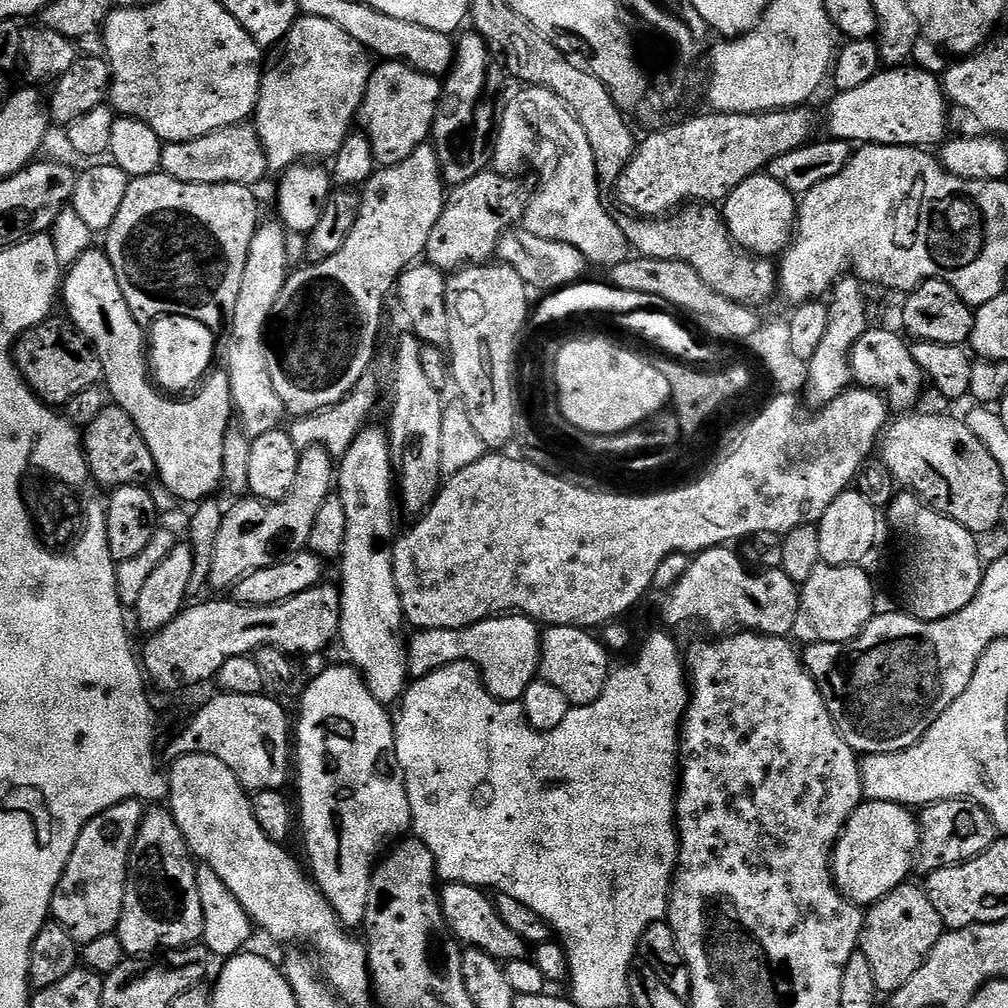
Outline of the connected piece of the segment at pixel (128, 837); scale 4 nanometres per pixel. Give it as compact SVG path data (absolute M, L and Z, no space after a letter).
M139 800L118 802L93 818L78 834L78 842L74 842L74 854L70 854L70 862L66 862L66 870L54 890L50 916L78 946L111 936L120 927L128 859L145 811Z

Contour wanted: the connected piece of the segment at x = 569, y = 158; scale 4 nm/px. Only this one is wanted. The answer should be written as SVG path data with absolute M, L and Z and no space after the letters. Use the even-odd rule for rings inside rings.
M525 87L512 101L505 103L498 121L492 154L495 171L515 177L524 167L533 168L540 181L528 197L522 221L523 231L538 238L566 242L586 257L589 265L611 270L629 259L626 235L615 224L611 211L602 206L599 178L594 158L589 155L586 130L572 109L545 88Z

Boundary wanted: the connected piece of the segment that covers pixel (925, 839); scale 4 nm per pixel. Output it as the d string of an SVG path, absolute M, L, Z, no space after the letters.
M939 800L921 807L918 812L920 846L916 850L915 871L926 878L934 870L964 864L986 851L998 839L990 814L973 800Z

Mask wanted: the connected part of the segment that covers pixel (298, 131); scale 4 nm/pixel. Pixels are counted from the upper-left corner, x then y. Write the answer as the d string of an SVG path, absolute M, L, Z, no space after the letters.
M301 15L294 22L282 51L284 57L265 71L254 113L254 127L272 174L283 174L295 164L324 162L336 155L344 139L353 131L374 67L368 49L350 38L342 26L326 22L326 18Z

